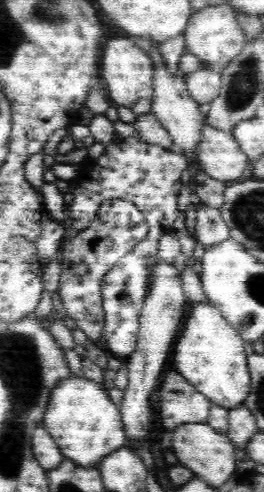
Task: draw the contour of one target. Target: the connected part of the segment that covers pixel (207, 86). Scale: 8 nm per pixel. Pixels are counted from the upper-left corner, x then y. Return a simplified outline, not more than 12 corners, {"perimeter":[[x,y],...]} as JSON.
{"perimeter":[[212,69],[182,74],[190,97],[209,103],[220,93],[221,73]]}

